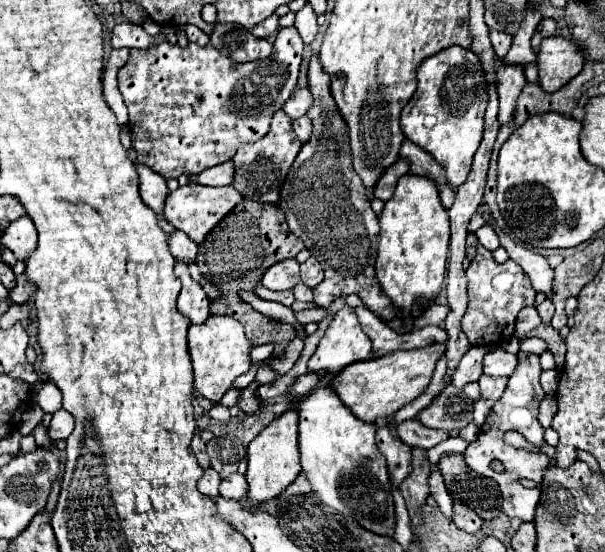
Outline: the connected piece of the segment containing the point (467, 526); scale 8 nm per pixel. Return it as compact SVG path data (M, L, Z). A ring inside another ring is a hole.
M465 504L453 506L453 522L457 528L461 528L463 532L469 532L469 534L477 534L483 524L483 520Z

